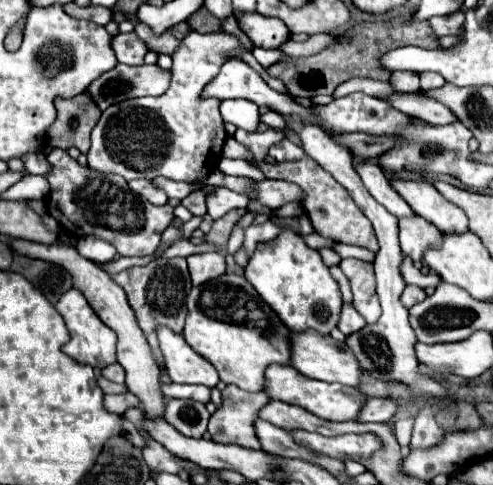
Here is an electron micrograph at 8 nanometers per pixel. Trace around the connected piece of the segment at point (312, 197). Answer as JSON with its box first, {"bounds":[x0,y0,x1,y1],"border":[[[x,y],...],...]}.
{"bounds":[259,156,377,252],"border":[[[307,156],[307,158],[297,160],[297,162],[281,162],[281,164],[261,162],[259,168],[265,172],[267,178],[289,180],[289,182],[299,184],[305,190],[303,208],[311,216],[311,222],[313,222],[317,234],[321,234],[325,238],[331,238],[335,242],[365,246],[371,252],[375,252],[377,238],[375,238],[371,222],[367,222],[367,216],[355,206],[355,202],[351,202],[351,196],[347,194],[347,190],[343,190],[343,186],[339,186],[339,182],[335,182],[331,178],[331,174],[327,174],[313,158]]]}

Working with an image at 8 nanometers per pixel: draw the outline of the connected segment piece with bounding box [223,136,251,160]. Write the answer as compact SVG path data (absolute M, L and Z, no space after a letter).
M231 136L227 138L227 142L223 146L223 156L225 158L245 158L245 160L251 158L251 154L247 154L247 150L241 144L237 144L235 138L231 138Z

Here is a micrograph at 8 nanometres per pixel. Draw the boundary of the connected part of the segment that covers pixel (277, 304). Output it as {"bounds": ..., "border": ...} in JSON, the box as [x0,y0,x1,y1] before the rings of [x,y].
{"bounds":[245,228,343,334],"border":[[[283,228],[275,240],[259,242],[245,266],[245,278],[293,332],[315,330],[329,334],[337,326],[343,304],[341,290],[321,254],[309,248],[295,230]]]}

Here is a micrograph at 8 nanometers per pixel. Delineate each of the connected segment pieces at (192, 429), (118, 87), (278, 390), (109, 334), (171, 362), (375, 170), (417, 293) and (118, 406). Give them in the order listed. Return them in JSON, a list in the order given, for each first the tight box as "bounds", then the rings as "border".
[{"bounds":[165,398,209,438],"border":[[[169,398],[165,408],[165,420],[185,436],[201,438],[207,430],[209,412],[197,400],[183,400],[183,398]]]},{"bounds":[87,64,171,110],"border":[[[117,64],[107,74],[99,76],[87,88],[95,104],[105,110],[111,104],[139,98],[139,96],[159,96],[167,92],[171,84],[171,70],[157,64],[153,66],[123,66]]]},{"bounds":[265,364,367,422],"border":[[[271,364],[267,368],[265,376],[267,376],[267,394],[269,394],[269,398],[279,398],[281,402],[301,406],[301,408],[313,412],[315,416],[331,420],[331,422],[355,420],[359,410],[363,408],[363,402],[367,402],[367,398],[363,398],[363,392],[359,392],[357,388],[343,386],[343,384],[329,384],[329,382],[321,382],[321,380],[311,380],[311,378],[299,374],[293,366]]]},{"bounds":[55,288,115,368],"border":[[[71,288],[69,292],[65,292],[59,302],[55,304],[57,312],[65,318],[65,324],[69,328],[71,340],[67,344],[63,344],[63,352],[73,358],[79,364],[89,364],[93,368],[105,368],[109,364],[115,364],[115,332],[111,328],[107,328],[101,318],[91,310],[89,302],[83,298],[83,294],[75,288]]]},{"bounds":[157,326,219,386],"border":[[[159,326],[157,340],[165,358],[165,370],[169,378],[177,384],[203,384],[203,386],[217,386],[219,376],[215,366],[207,362],[201,354],[195,354],[187,340],[181,334],[175,334],[171,328]]]},{"bounds":[355,160,415,218],"border":[[[371,160],[359,162],[355,170],[357,170],[357,174],[361,176],[365,188],[371,192],[371,196],[373,196],[379,204],[383,204],[393,216],[401,218],[401,216],[411,216],[411,214],[415,214],[415,212],[411,210],[411,206],[391,188],[389,180],[385,178],[385,174],[383,174],[383,170],[377,166],[377,162],[371,162]]]},{"bounds":[401,286,425,310],"border":[[[407,286],[407,288],[403,290],[403,294],[401,294],[401,304],[403,304],[407,310],[409,310],[411,306],[423,302],[423,300],[425,300],[425,290],[421,290],[419,286]]]},{"bounds":[103,392,139,414],"border":[[[127,392],[127,394],[121,394],[121,396],[105,396],[103,406],[105,406],[107,412],[123,414],[131,406],[139,408],[139,400],[131,392]]]}]

